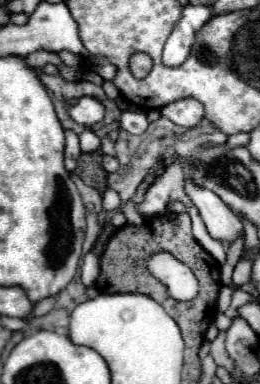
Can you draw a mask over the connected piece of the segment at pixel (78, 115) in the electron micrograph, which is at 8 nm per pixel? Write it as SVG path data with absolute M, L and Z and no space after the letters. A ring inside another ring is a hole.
M85 96L85 98L81 98L77 104L69 106L69 108L67 108L67 114L69 114L71 120L75 120L77 124L89 128L91 124L95 124L95 122L99 122L99 120L103 118L103 104L101 104L99 100L95 100L95 98Z

